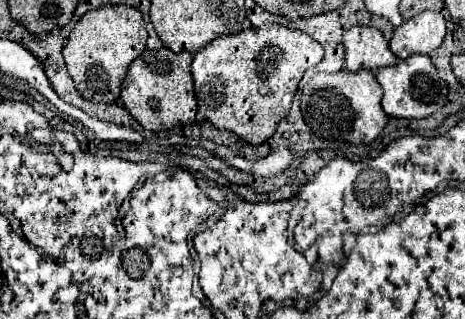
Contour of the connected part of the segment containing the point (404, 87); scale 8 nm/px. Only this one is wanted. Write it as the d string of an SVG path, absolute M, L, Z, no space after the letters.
M415 53L407 59L399 59L393 67L381 67L377 71L377 81L383 87L383 111L389 117L423 119L439 111L447 99L447 85L441 85L441 77L429 55Z

